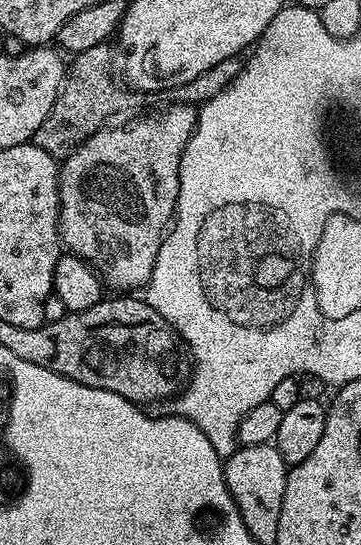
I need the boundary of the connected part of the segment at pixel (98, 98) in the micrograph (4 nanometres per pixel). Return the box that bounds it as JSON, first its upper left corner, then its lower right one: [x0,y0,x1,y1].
[34,43,123,161]

